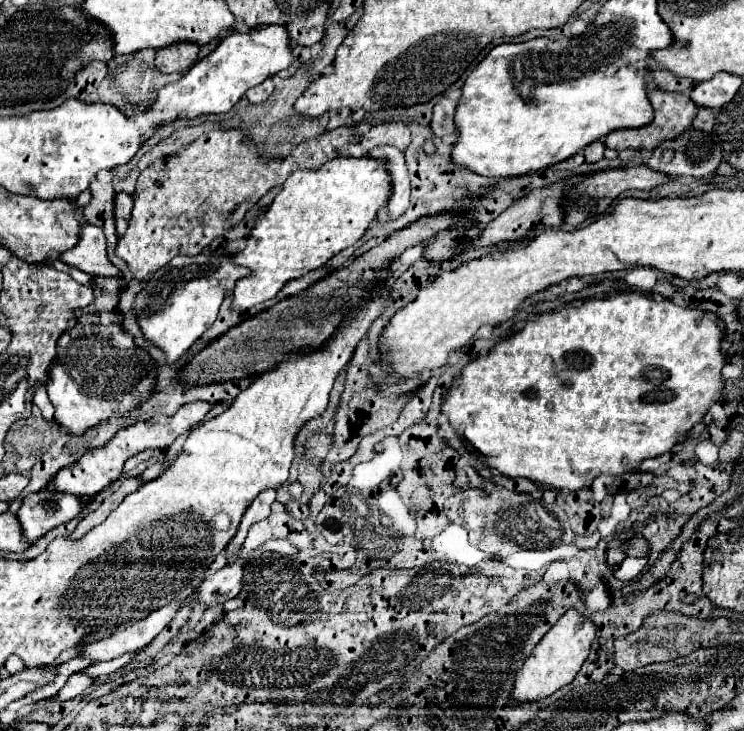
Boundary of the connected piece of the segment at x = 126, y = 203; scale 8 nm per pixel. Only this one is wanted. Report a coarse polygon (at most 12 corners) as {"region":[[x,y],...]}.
{"region":[[115,195],[115,223],[119,235],[127,231],[133,195]]}

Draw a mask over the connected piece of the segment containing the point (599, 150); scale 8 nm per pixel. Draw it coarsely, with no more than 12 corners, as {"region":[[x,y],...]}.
{"region":[[595,141],[585,147],[585,161],[597,163],[603,159],[605,145]]}

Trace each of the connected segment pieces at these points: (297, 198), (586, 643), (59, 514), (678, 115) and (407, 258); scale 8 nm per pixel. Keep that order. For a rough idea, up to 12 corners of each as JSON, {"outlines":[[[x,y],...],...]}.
{"outlines":[[[385,159],[295,171],[233,259],[233,309],[355,245],[391,195]],[[569,609],[515,677],[525,705],[569,685],[597,629]],[[41,489],[19,509],[29,541],[69,523],[83,511],[81,499]],[[649,91],[655,121],[605,137],[609,149],[653,151],[695,121],[683,93]],[[423,243],[407,249],[401,263],[411,267],[422,258]]]}

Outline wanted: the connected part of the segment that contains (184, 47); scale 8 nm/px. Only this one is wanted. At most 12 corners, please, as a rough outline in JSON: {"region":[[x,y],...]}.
{"region":[[175,43],[157,51],[161,73],[187,71],[197,61],[195,43]]}

